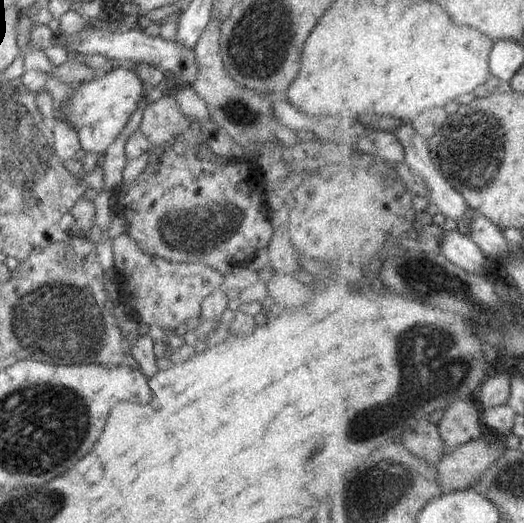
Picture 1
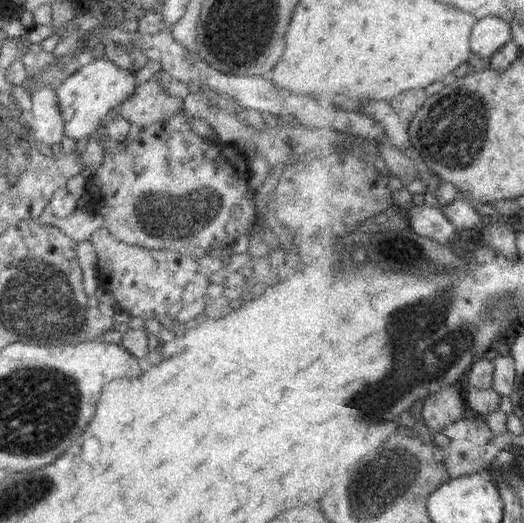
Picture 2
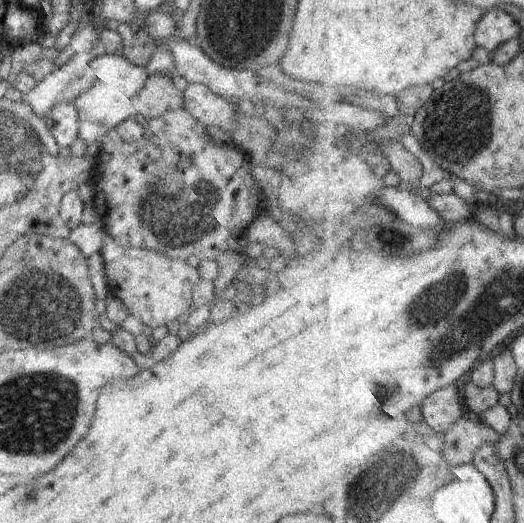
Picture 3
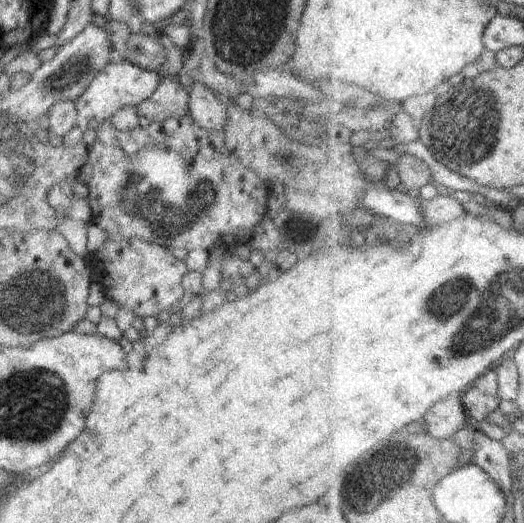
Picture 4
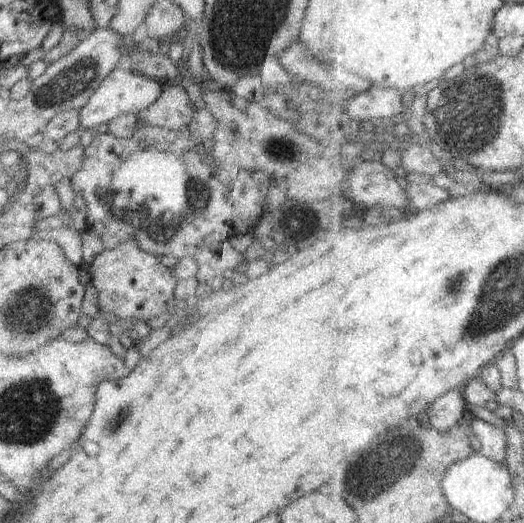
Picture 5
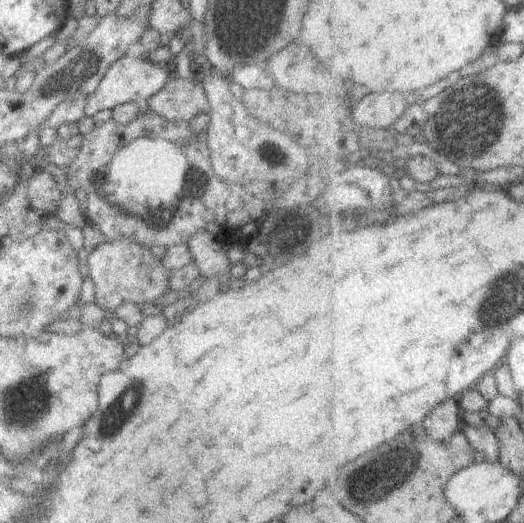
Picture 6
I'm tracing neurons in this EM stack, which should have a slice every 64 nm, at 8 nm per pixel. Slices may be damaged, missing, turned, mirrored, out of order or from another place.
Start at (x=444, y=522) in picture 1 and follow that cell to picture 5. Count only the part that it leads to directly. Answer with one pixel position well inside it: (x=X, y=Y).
(x=484, y=490)

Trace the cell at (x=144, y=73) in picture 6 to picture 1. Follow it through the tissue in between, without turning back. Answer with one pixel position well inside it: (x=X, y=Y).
(x=99, y=110)

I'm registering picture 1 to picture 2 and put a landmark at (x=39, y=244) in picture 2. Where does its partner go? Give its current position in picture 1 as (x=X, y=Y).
(x=66, y=266)

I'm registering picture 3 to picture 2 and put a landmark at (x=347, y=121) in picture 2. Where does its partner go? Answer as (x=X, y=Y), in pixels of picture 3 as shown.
(x=349, y=117)

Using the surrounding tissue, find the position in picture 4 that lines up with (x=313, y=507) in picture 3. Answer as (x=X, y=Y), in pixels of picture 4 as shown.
(x=308, y=501)

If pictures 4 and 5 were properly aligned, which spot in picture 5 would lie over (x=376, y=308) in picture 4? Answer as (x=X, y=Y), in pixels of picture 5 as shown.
(x=378, y=299)

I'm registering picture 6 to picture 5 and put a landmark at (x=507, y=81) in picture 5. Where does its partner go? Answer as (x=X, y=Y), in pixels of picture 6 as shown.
(x=505, y=90)

